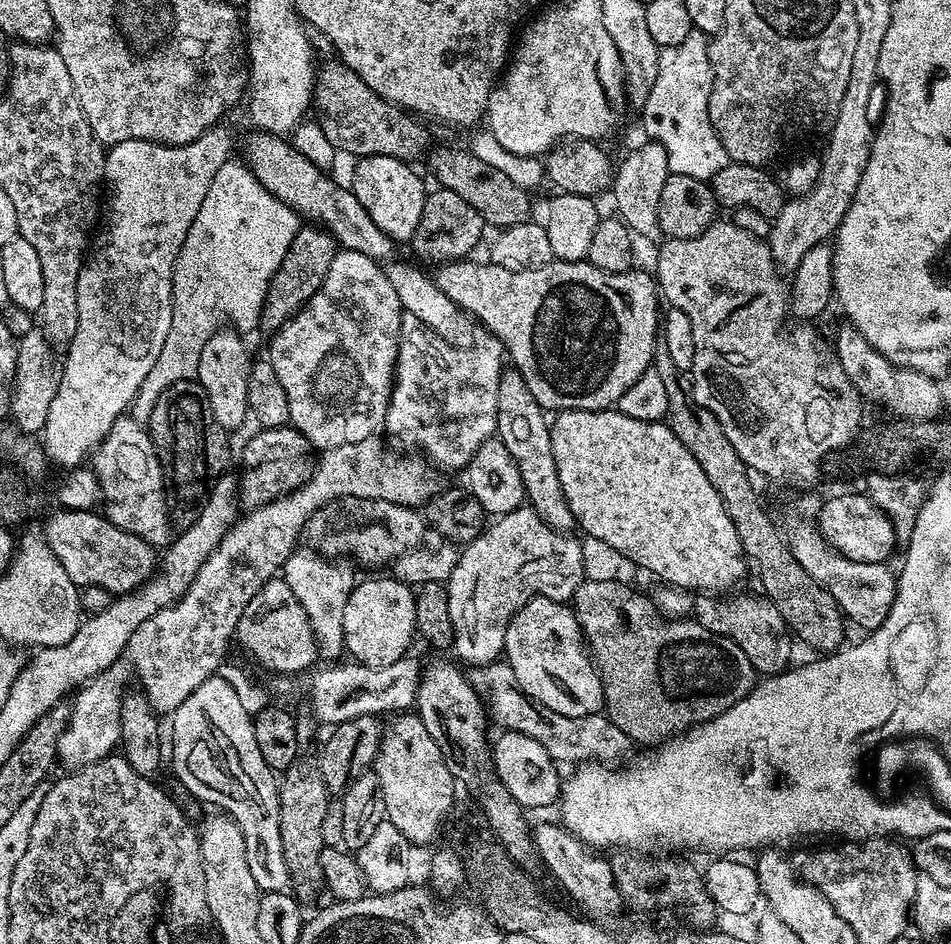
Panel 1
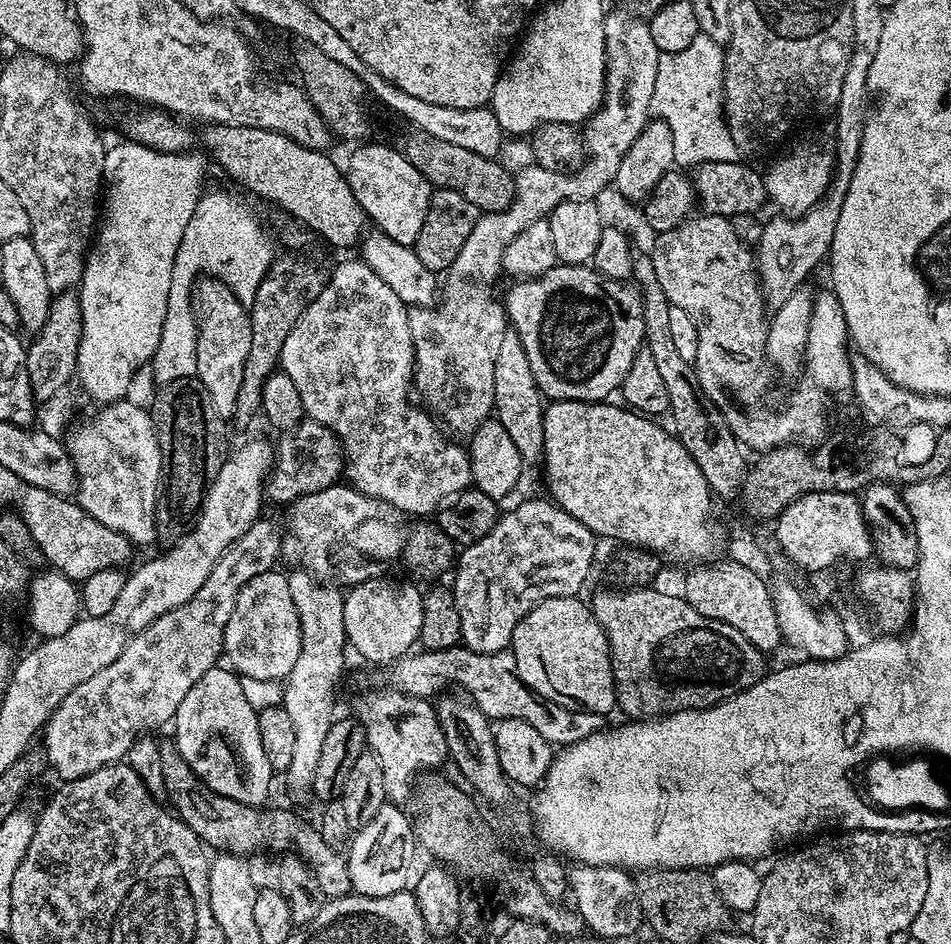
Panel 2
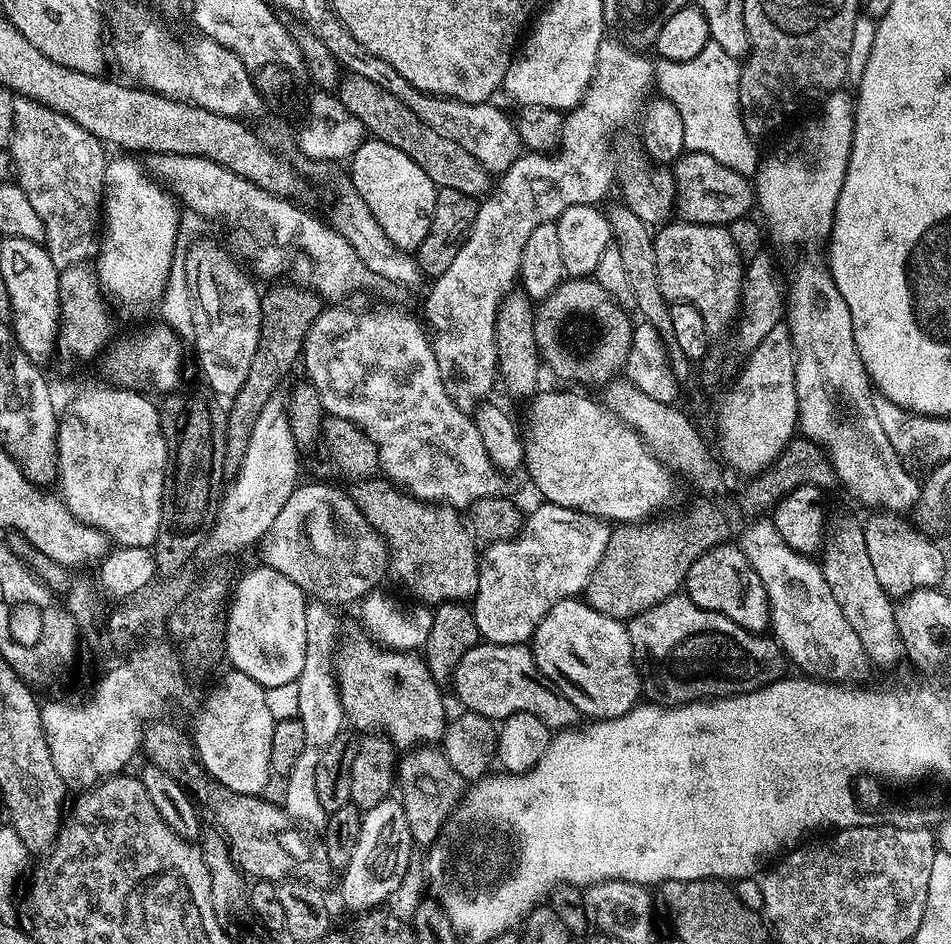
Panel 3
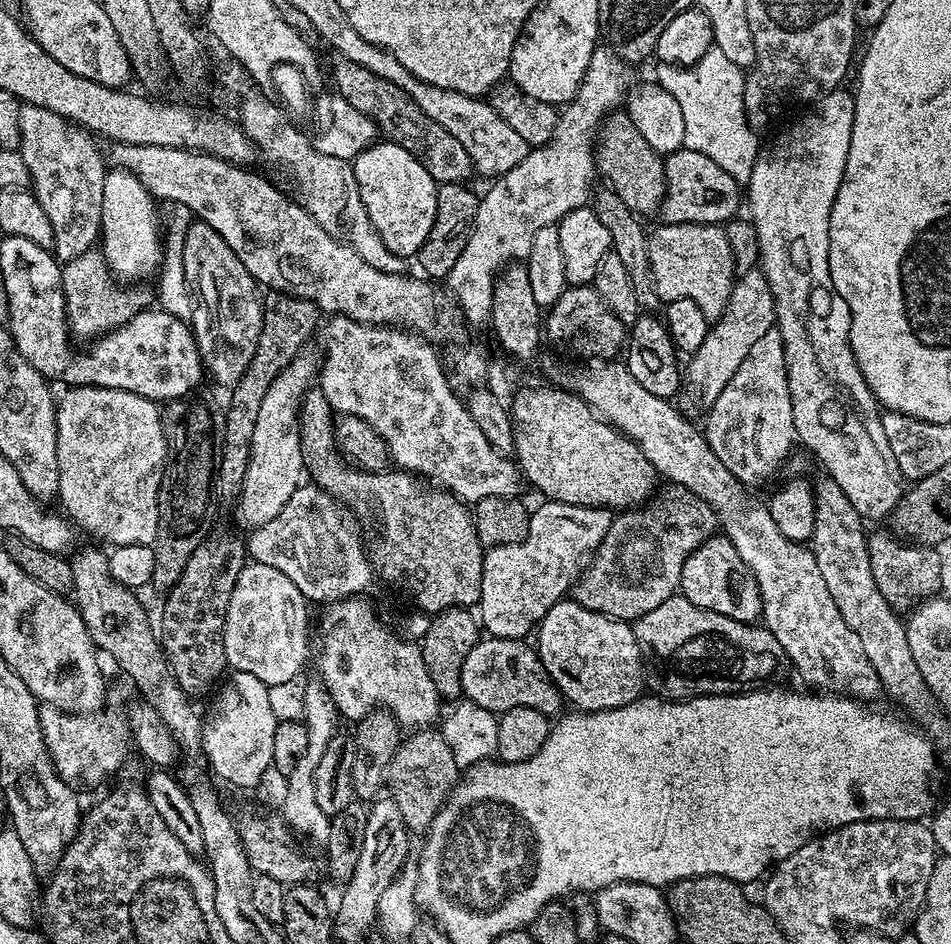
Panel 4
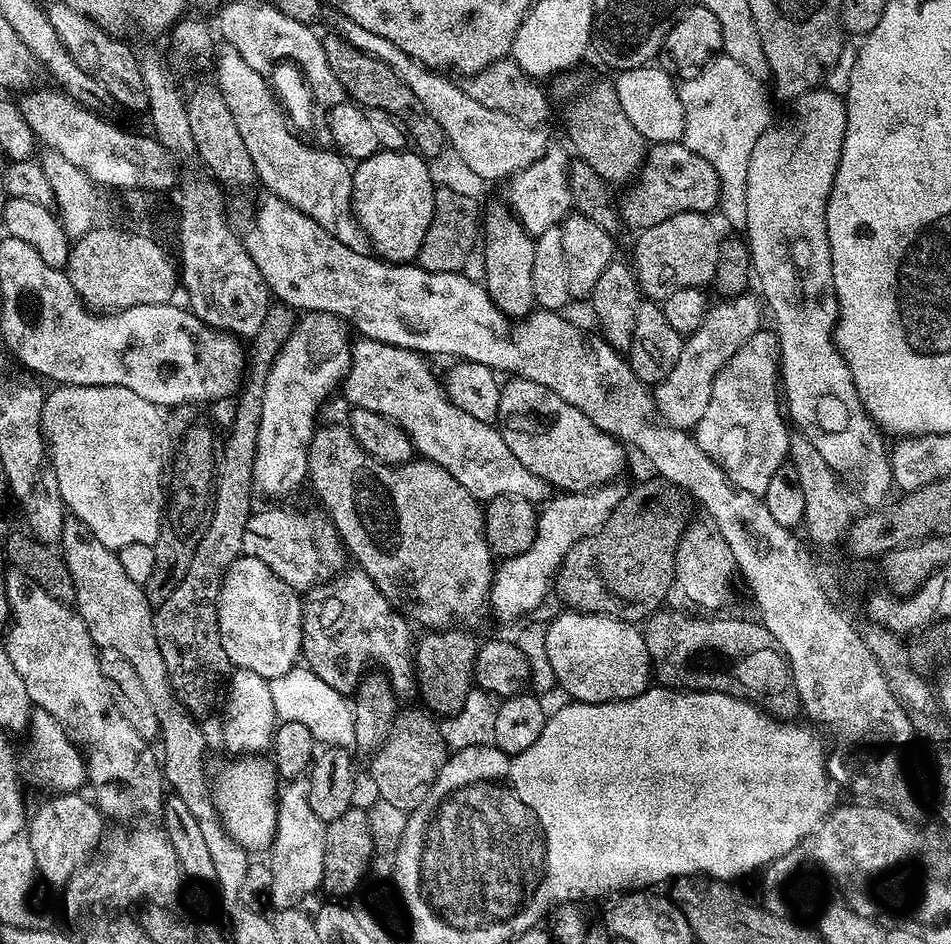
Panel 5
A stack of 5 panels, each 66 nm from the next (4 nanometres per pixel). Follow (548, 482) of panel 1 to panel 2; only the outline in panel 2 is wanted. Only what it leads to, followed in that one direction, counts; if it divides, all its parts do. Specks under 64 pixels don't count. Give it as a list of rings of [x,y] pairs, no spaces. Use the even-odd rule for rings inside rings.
[[[514,334],[502,339],[494,364],[494,416],[506,426],[514,446],[518,446],[518,454],[525,462],[539,461],[544,451],[544,410],[540,387],[534,382],[534,370],[530,370],[530,358],[522,346],[522,342]]]

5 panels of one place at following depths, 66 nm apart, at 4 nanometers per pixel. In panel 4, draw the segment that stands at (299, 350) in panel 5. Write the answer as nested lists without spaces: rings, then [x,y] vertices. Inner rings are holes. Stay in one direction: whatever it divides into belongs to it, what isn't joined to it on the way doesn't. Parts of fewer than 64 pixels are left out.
[[[299,354],[270,383],[266,398],[259,407],[258,422],[254,427],[253,446],[250,450],[249,466],[246,469],[245,481],[235,501],[236,520],[251,530],[270,522],[290,502],[290,494],[301,487],[306,469],[302,450],[300,449],[300,402],[305,392],[313,387],[318,368],[311,364],[304,354]]]

